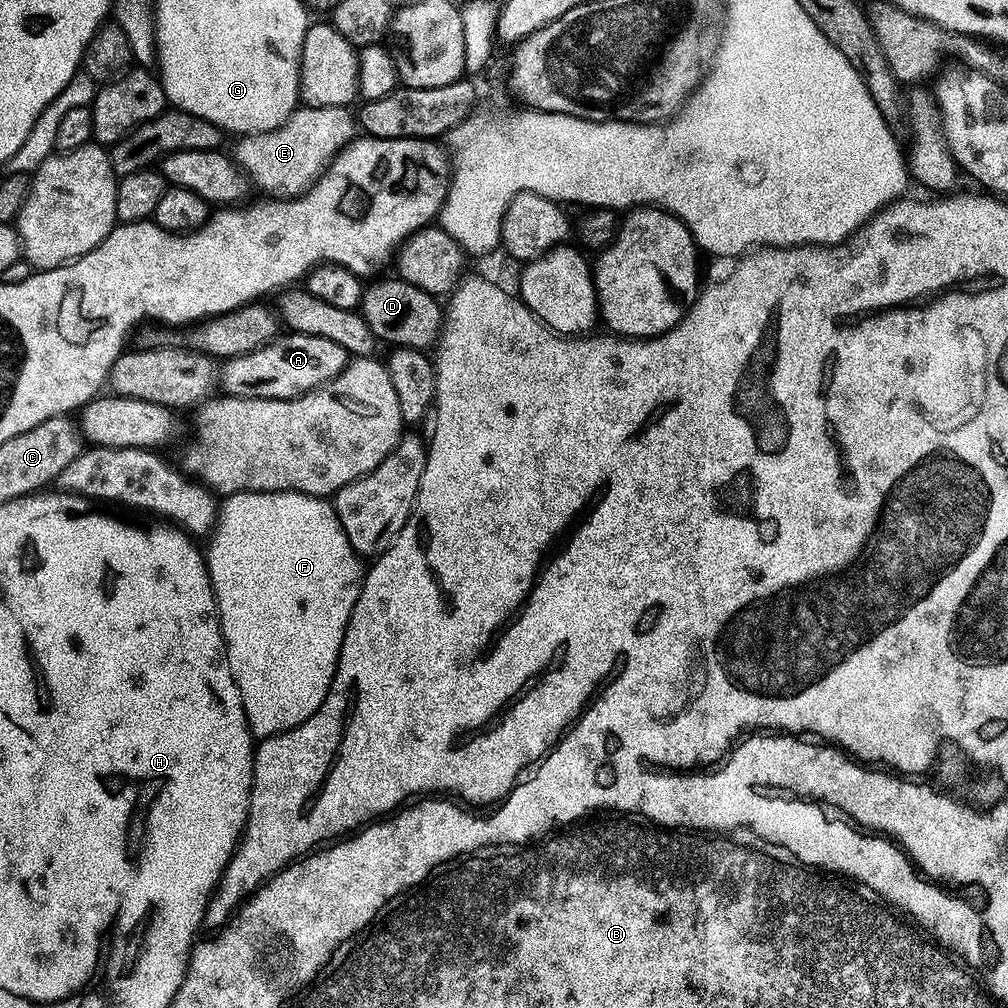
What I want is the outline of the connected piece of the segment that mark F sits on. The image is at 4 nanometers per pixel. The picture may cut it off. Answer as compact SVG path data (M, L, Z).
M236 490L225 495L223 499L218 504L215 531L219 533L226 531L227 528L251 528L250 536L244 538L216 538L207 541L207 543L209 542L208 548L206 547L208 577L212 580L212 592L216 595L216 609L220 615L220 629L224 635L224 653L228 655L230 670L234 674L234 682L240 691L242 706L248 719L248 729L251 730L253 737L277 736L302 722L306 722L306 718L310 718L318 710L318 706L322 706L322 702L332 685L338 659L335 651L328 652L328 624L324 621L324 602L351 604L357 601L360 588L364 585L366 564L363 559L328 560L328 526L323 523L304 524L306 496L303 492L239 492Z

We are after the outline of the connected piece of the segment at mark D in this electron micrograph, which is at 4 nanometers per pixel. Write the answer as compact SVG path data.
M384 279L369 283L365 287L364 296L360 299L358 311L363 316L366 326L370 326L377 341L384 343L385 340L388 346L431 349L441 335L439 333L440 324L442 325L441 301L426 290L418 290L418 286L410 286L410 282L405 280Z

